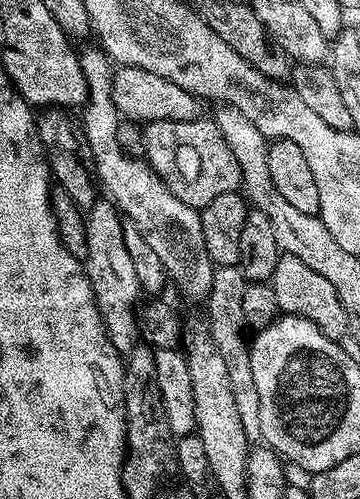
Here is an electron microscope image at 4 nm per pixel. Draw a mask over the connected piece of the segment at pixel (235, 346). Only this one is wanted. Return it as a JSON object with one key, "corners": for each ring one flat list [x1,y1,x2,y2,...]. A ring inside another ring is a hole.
{"corners":[[238,265,217,266,214,270,214,278,212,279,212,291,204,302,204,308,206,308,207,314,205,313,205,316,208,318,210,334,216,343,216,351,220,351,224,364,228,366,228,379,232,383,232,395,236,398,236,411,240,415,240,423,244,427,246,438,251,443,258,443,262,441,262,432,260,431,260,399,256,396,256,383,252,380,252,359,250,358,248,326,244,319,244,311,240,307,240,302,244,299,244,287,247,284,247,279]]}

